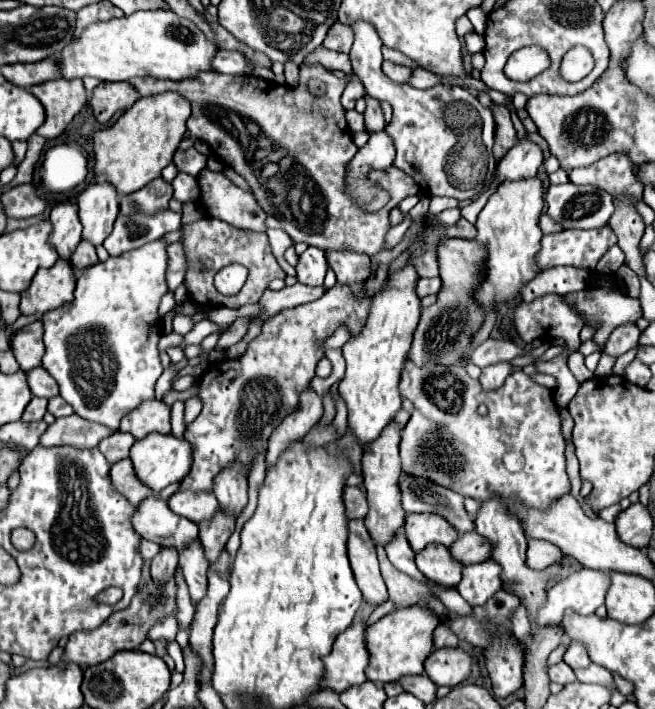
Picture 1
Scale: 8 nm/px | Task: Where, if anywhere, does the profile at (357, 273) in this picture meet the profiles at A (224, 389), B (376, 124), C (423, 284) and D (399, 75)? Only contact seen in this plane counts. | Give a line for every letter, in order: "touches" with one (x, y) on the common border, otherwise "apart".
A: touches (352, 282)
B: apart
C: apart
D: apart

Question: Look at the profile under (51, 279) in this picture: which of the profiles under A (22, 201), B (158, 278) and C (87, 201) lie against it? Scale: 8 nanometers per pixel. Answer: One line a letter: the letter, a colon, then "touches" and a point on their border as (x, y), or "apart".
A: apart
B: touches (63, 303)
C: apart

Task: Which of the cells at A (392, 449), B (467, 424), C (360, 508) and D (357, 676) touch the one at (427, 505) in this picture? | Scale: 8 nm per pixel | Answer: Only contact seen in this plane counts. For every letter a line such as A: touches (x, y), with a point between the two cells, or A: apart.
A: touches (400, 494)
B: touches (435, 482)
C: apart
D: apart

